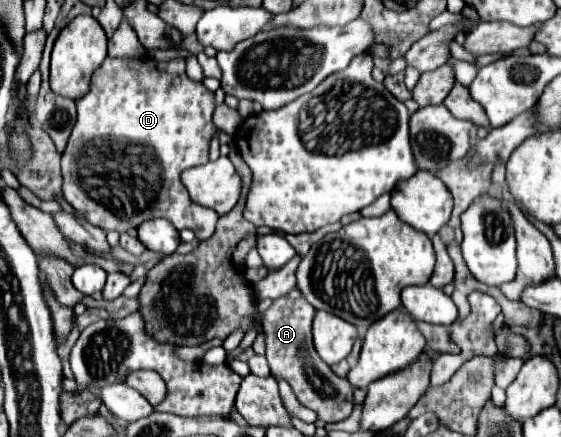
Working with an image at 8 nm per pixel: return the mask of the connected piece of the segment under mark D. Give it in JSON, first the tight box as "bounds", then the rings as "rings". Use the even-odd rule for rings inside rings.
{"bounds":[61,58,219,240],"rings":[[[153,58],[105,60],[93,72],[89,92],[77,102],[79,118],[61,158],[65,200],[105,232],[115,230],[123,234],[145,220],[167,218],[177,230],[189,228],[199,240],[209,238],[219,216],[213,210],[193,204],[179,176],[187,168],[209,162],[209,142],[217,134],[217,126],[211,120],[213,110],[215,94],[203,82],[193,82],[185,74],[185,58],[169,62],[157,62]]]}

